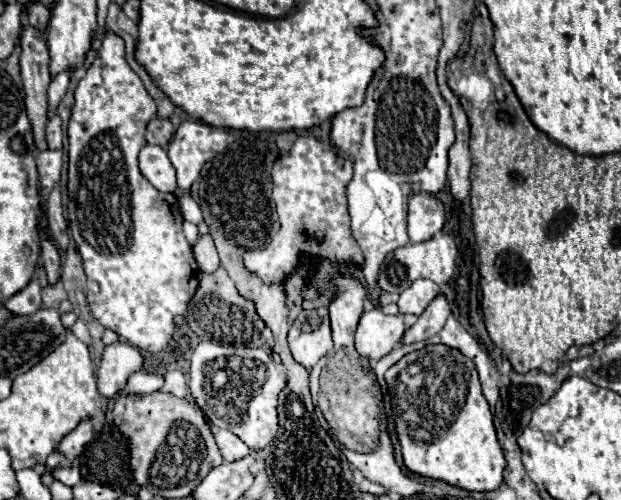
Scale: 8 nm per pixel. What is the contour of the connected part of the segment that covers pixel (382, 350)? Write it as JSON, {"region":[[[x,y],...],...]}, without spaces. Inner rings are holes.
{"region":[[[380,308],[364,312],[356,330],[356,350],[368,360],[380,360],[400,344],[404,330],[402,314],[386,316]]]}

